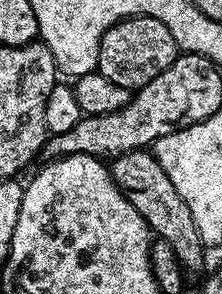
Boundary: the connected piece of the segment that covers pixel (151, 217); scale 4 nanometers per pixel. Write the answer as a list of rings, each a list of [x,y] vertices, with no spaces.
[[[137,150],[115,157],[111,164],[110,175],[116,183],[116,191],[130,202],[133,213],[147,222],[149,229],[159,239],[169,244],[185,273],[202,271],[206,249],[198,234],[198,226],[194,226],[194,214],[190,214],[190,206],[182,202],[182,194],[174,190],[174,182],[170,182],[158,158],[151,151]]]

